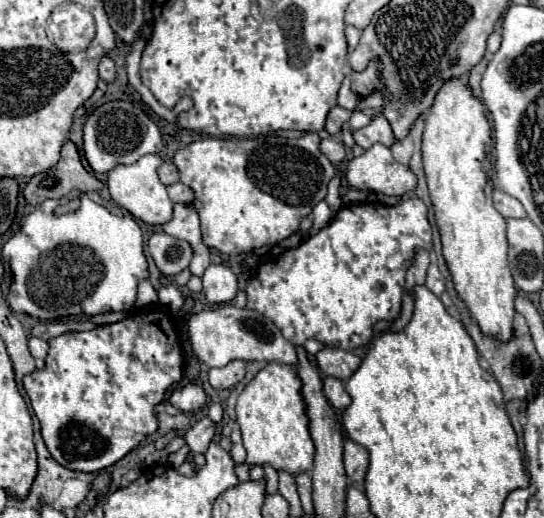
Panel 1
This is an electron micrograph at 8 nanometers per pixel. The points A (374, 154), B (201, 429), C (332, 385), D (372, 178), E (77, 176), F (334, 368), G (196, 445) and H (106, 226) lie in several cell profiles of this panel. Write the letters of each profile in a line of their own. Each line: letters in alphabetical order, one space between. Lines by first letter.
A D
B G
C
E
F
H

